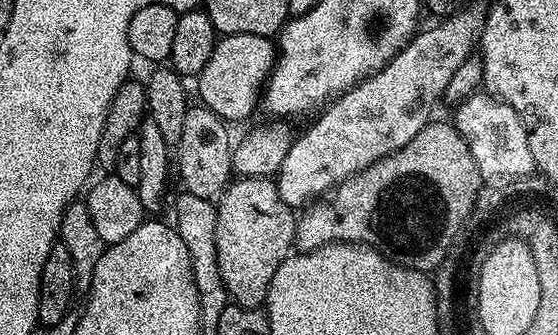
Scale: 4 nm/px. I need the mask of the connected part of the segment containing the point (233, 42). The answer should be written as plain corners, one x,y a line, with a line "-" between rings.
240,33
239,35
223,35
215,42
212,49
212,57
208,65
196,77
198,83
198,95
201,106
210,107
212,113
225,119
227,124
235,125
241,119
246,119
254,110
259,110
260,100
264,94
267,79
270,78
270,71
274,67
276,58
276,47
267,36
253,35
252,33

